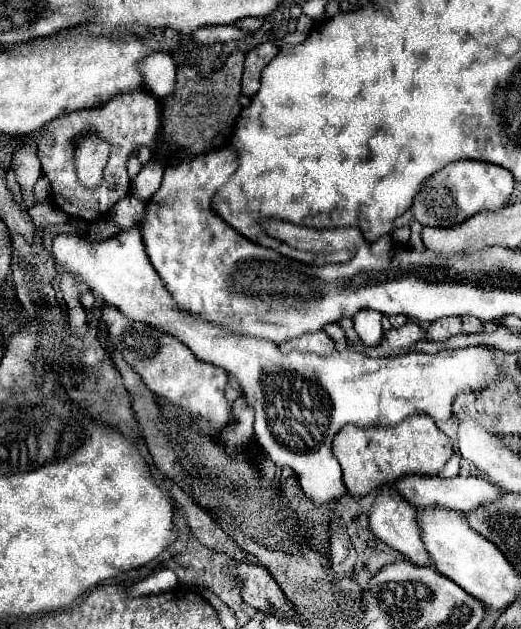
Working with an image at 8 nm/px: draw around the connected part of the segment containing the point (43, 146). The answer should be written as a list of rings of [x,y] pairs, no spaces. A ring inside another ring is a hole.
[[[132,89],[132,93],[120,93],[120,97],[112,97],[112,101],[108,101],[108,105],[102,105],[100,109],[76,111],[76,113],[68,113],[64,117],[58,117],[56,121],[52,121],[46,127],[46,133],[38,139],[38,157],[40,157],[40,163],[42,163],[44,175],[50,179],[54,203],[64,213],[74,215],[74,217],[82,217],[90,223],[100,219],[100,217],[106,217],[110,207],[116,201],[124,199],[130,191],[130,179],[128,179],[128,173],[126,173],[128,155],[132,151],[136,151],[140,145],[148,145],[150,149],[154,149],[158,129],[160,129],[160,103],[158,103],[156,97],[152,97],[144,89],[142,91]],[[84,133],[100,133],[104,139],[110,141],[112,155],[108,159],[104,179],[112,177],[118,183],[114,193],[110,193],[110,187],[108,187],[108,183],[104,183],[104,179],[102,179],[102,183],[96,191],[86,191],[78,183],[76,171],[74,171],[74,165],[72,165],[72,141],[78,135],[84,135]]]

